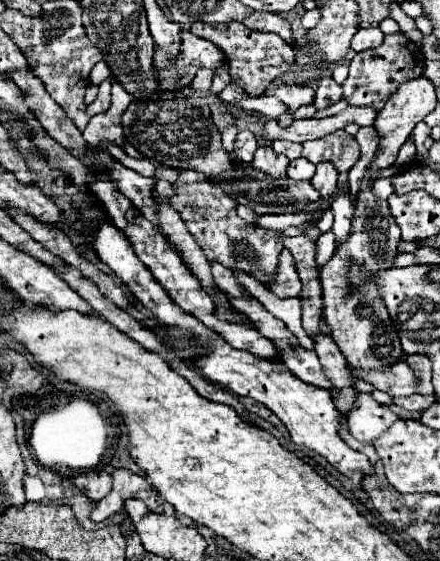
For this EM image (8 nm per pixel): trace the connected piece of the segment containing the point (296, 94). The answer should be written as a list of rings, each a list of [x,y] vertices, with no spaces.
[[[275,81],[265,89],[263,95],[281,99],[289,107],[289,111],[295,111],[303,105],[311,105],[315,99],[315,91],[307,85],[287,85],[287,83],[275,83]]]

